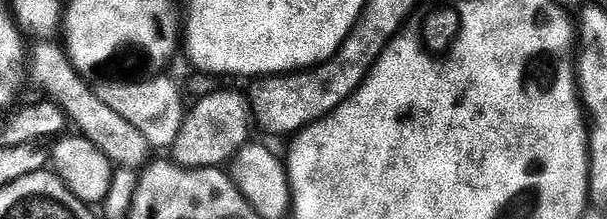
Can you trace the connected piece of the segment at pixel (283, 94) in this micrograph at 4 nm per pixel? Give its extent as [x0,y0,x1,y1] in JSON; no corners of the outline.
[247,50,367,135]

